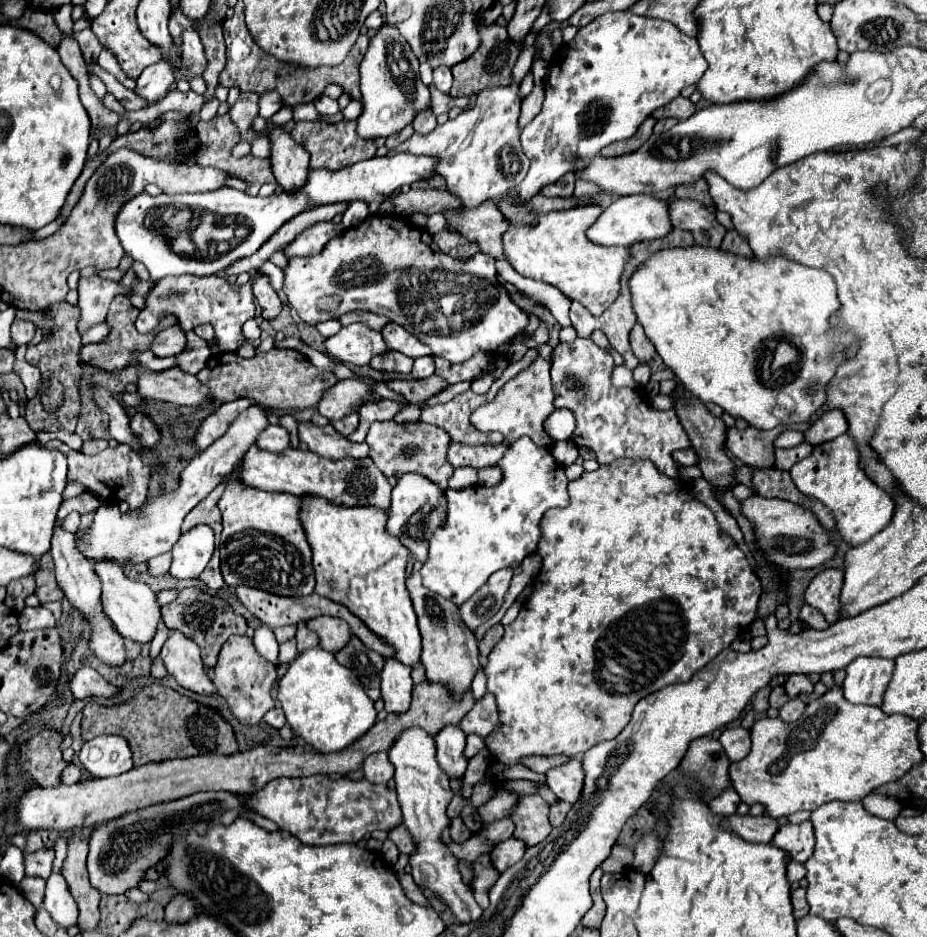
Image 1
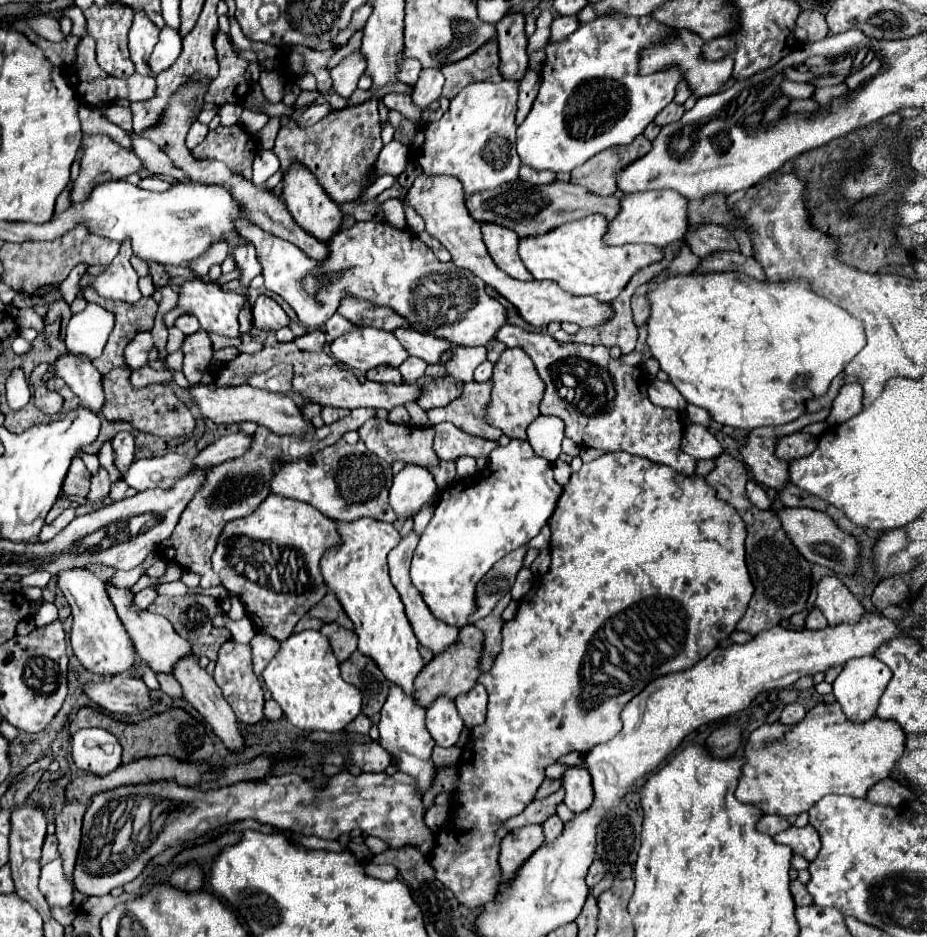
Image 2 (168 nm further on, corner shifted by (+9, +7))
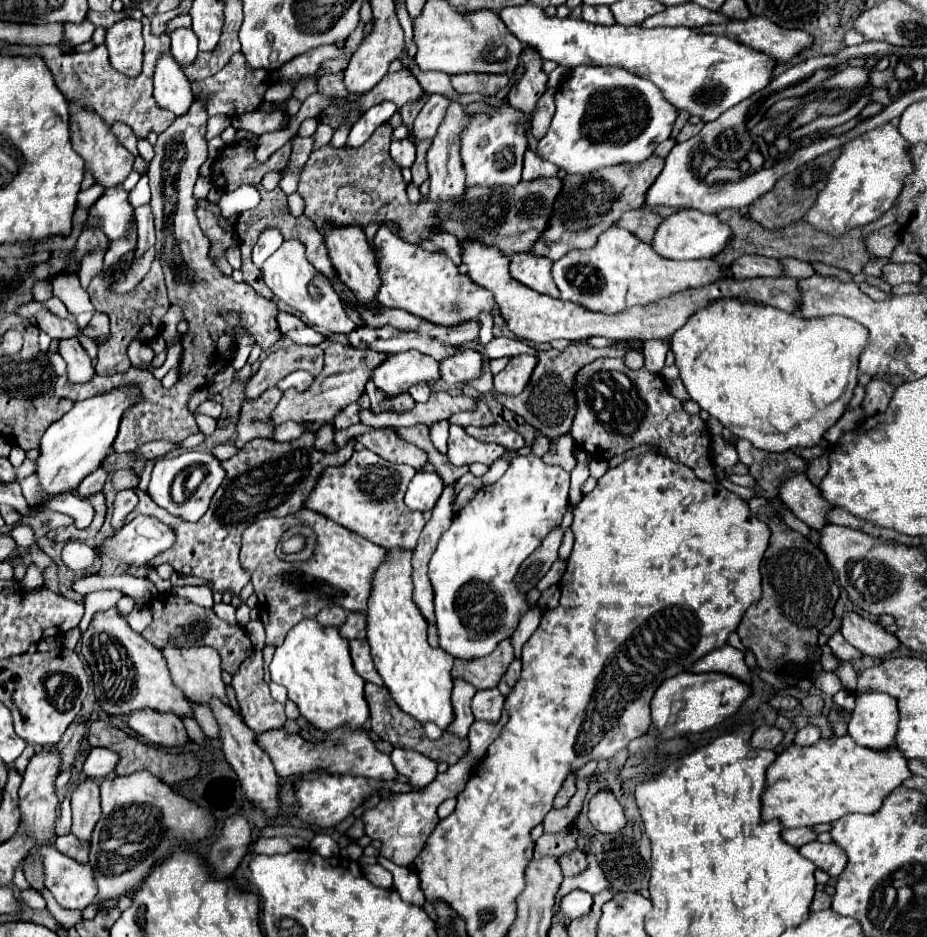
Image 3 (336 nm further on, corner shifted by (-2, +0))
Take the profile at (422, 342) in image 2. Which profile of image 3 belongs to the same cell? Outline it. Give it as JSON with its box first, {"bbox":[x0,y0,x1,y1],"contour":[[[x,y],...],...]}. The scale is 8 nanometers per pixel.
{"bbox":[440,347,482,385],"contour":[[[460,347],[454,355],[440,361],[440,379],[448,385],[466,383],[482,373],[482,355],[478,351]]]}

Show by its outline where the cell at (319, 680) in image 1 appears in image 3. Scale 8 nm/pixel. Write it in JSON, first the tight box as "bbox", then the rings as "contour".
{"bbox":[270,619,370,733],"contour":[[[304,619],[300,621],[300,625],[294,625],[288,631],[284,643],[274,653],[274,659],[270,663],[270,675],[274,683],[288,689],[288,699],[298,705],[300,715],[318,731],[332,733],[340,727],[360,729],[370,717],[368,703],[364,699],[364,679],[354,671],[348,641],[338,635],[336,627],[320,627],[316,619]]]}

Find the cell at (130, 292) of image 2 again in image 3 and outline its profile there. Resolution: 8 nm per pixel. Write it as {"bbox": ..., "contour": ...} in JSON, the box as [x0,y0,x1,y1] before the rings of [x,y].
{"bbox":[132,205,154,259],"contour":[[[148,205],[136,209],[136,223],[138,223],[138,241],[136,249],[132,251],[134,259],[138,259],[144,251],[148,251],[154,245],[154,219]]]}

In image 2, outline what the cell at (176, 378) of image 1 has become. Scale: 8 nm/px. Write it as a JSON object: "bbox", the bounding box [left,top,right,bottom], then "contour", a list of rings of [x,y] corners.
{"bbox":[189,384,311,436],"contour":[[[249,384],[243,386],[231,386],[231,388],[219,388],[219,386],[191,386],[189,394],[193,396],[193,402],[199,406],[201,414],[215,424],[239,424],[239,422],[255,422],[257,426],[265,426],[275,434],[289,434],[289,436],[299,436],[301,432],[307,432],[311,422],[307,422],[301,416],[299,406],[291,396],[269,392],[269,390],[259,390],[251,388]]]}

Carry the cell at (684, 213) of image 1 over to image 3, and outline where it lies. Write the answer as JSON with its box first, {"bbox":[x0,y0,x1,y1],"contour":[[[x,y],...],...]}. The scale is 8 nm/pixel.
{"bbox":[730,255,782,277],"contour":[[[742,255],[738,261],[730,263],[730,271],[734,277],[780,277],[782,267],[778,259],[764,255]]]}

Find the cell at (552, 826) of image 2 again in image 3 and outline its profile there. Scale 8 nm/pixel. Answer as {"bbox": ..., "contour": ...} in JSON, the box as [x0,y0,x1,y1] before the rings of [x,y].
{"bbox":[558,849,586,877],"contour":[[[574,849],[574,851],[566,853],[566,855],[562,855],[558,859],[558,863],[560,863],[562,873],[564,875],[572,875],[572,877],[580,875],[586,869],[586,857],[584,857],[584,853],[580,849]]]}

